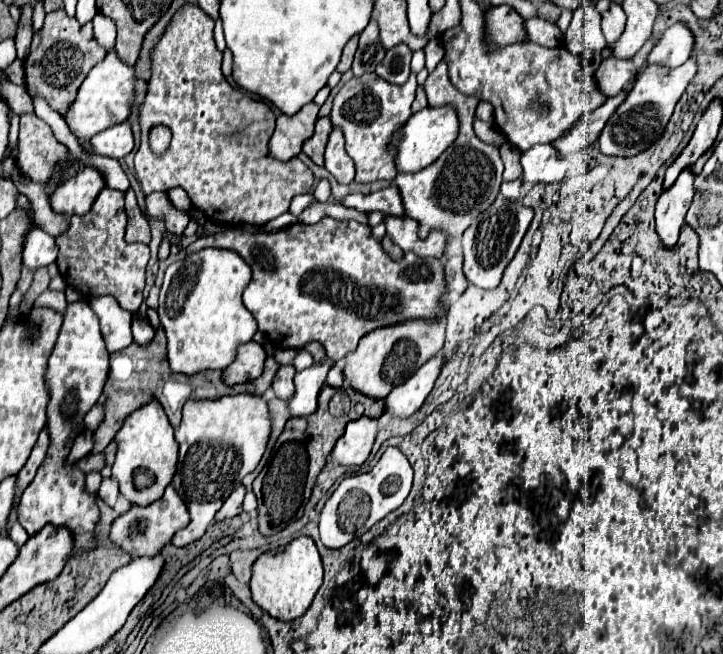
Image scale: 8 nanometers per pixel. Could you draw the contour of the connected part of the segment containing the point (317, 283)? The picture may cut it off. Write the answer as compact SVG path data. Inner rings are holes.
M322 218L318 224L292 224L280 232L258 232L248 234L244 230L226 230L212 236L200 236L190 246L188 252L202 248L228 248L236 250L252 268L252 282L244 290L244 304L258 322L258 330L264 332L276 348L302 348L306 342L322 342L328 358L342 360L346 354L358 348L364 334L380 328L384 324L396 324L394 320L408 318L434 318L438 312L446 310L446 282L444 264L436 258L420 258L412 252L398 262L390 260L380 242L372 236L372 230L356 220L338 222L332 218ZM332 240L340 240L332 248Z

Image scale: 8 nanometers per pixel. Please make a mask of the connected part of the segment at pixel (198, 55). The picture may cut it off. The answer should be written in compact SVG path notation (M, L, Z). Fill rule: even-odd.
M188 2L188 4L184 4L184 6L172 16L172 20L170 20L168 28L164 30L164 34L154 42L154 46L152 46L152 50L150 50L150 80L148 80L148 92L146 92L146 98L144 98L144 102L142 102L142 106L140 106L140 112L138 112L138 122L140 122L140 130L142 130L142 144L140 144L140 148L138 148L136 156L134 156L136 178L140 180L142 190L144 190L146 196L152 194L152 192L168 192L168 190L156 190L156 188L176 188L176 186L182 186L182 188L188 192L192 204L194 204L202 214L206 214L206 216L208 216L206 220L210 220L210 222L224 222L224 224L230 224L230 226L238 226L238 224L242 224L242 222L250 222L250 224L254 224L254 226L264 226L266 222L270 222L270 220L278 218L280 214L288 212L290 200L292 200L294 196L298 196L298 194L308 194L308 192L312 190L312 180L314 180L314 176L312 176L312 170L310 170L298 156L294 156L294 158L288 160L288 162L280 162L280 160L276 160L276 158L270 156L270 152L268 152L268 140L270 140L270 136L272 136L272 132L274 132L276 114L274 114L274 110L272 110L266 102L250 98L248 94L244 94L240 88L234 88L234 86L226 80L226 76L224 76L222 70L220 70L220 66L222 66L222 52L220 52L220 50L216 48L216 44L214 44L212 30L214 30L214 20L212 20L206 12L202 12L196 4L190 4L190 2ZM156 124L164 124L164 126L168 126L168 128L172 130L170 148L168 148L162 156L152 154L152 150L150 150L150 146L148 146L148 130L150 130L152 126L156 126ZM236 134L240 134L240 140L226 140L226 138L236 136Z

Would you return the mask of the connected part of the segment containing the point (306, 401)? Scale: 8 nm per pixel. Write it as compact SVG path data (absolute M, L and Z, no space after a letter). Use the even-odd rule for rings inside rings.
M332 362L314 363L310 368L296 372L294 396L288 400L290 416L310 416L317 408L318 392L324 386Z

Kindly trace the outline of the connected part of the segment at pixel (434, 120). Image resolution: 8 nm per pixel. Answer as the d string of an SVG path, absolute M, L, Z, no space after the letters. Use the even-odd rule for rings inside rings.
M442 106L442 108L424 108L416 114L410 116L410 120L394 132L390 140L390 148L396 152L394 154L394 164L400 174L414 174L430 166L454 140L458 132L458 118L456 110L452 106Z

